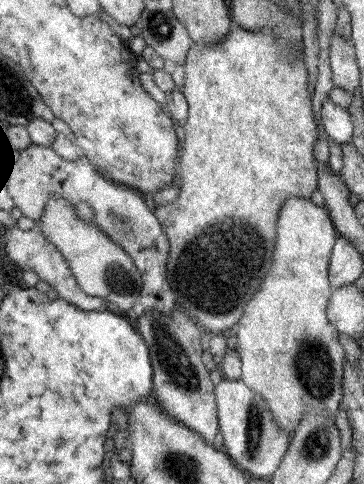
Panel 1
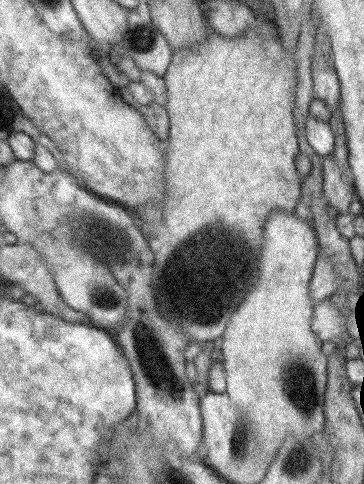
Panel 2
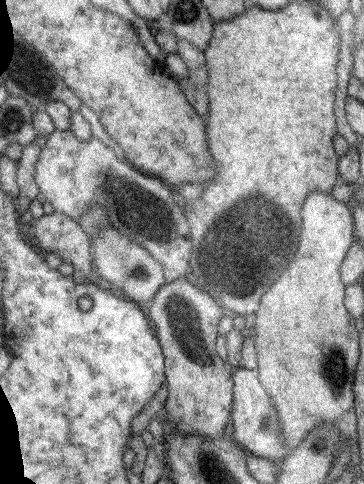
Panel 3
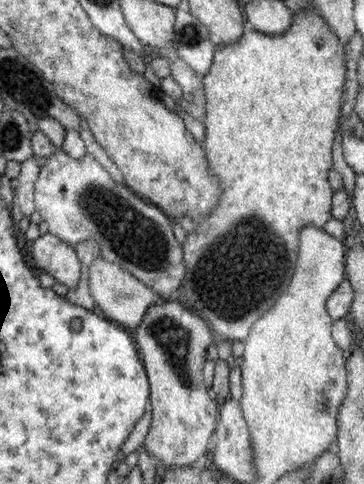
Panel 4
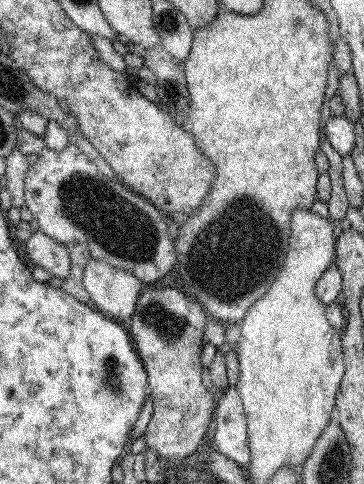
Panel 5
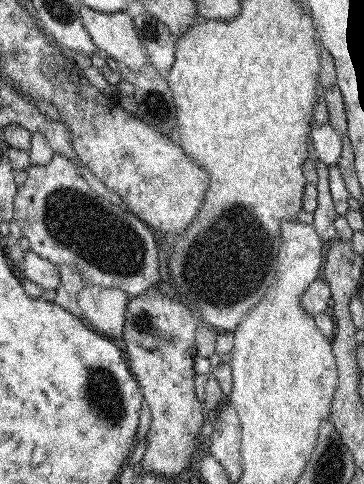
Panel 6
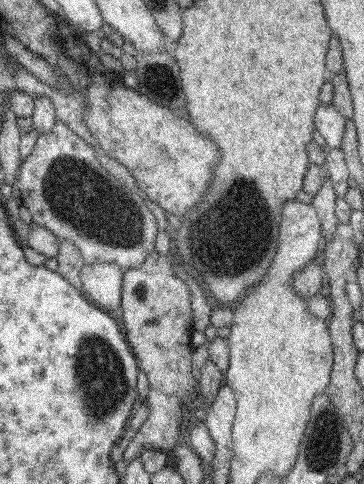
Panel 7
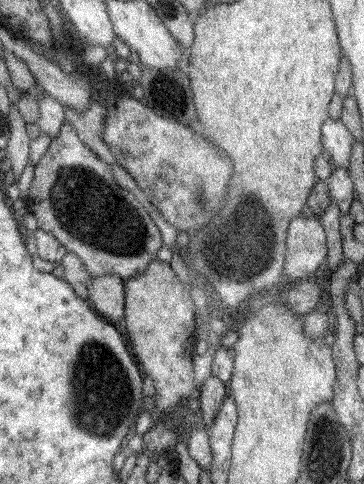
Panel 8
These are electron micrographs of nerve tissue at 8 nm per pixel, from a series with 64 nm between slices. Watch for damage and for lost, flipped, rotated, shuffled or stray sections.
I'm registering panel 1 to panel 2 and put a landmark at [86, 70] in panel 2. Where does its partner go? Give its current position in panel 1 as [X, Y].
[106, 56]

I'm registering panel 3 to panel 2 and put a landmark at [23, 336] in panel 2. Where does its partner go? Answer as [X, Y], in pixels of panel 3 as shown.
[56, 306]

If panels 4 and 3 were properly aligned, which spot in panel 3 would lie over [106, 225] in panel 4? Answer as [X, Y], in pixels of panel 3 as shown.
[112, 203]

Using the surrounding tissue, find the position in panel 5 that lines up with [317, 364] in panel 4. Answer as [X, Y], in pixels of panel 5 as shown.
[313, 344]

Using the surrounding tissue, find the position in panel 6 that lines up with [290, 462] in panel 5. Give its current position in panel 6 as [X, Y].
[286, 470]

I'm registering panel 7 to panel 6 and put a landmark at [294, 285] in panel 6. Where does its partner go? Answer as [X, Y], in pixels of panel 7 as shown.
[293, 263]

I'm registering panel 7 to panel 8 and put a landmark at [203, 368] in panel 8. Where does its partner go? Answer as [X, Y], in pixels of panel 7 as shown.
[201, 357]

